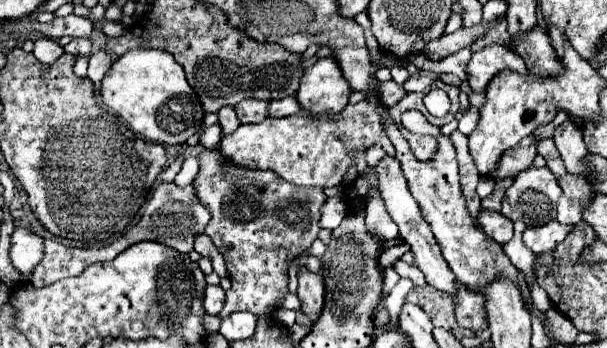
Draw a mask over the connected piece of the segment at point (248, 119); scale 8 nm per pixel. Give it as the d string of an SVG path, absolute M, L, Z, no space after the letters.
M242 100L234 106L242 124L256 124L268 116L268 100Z

